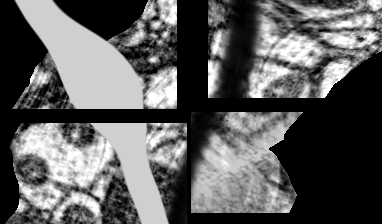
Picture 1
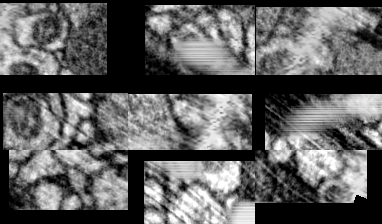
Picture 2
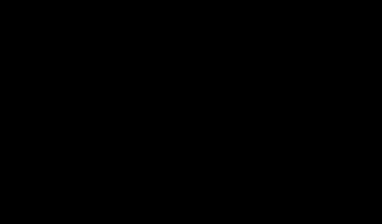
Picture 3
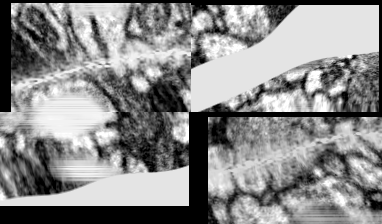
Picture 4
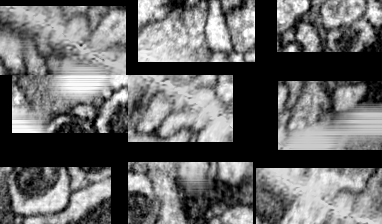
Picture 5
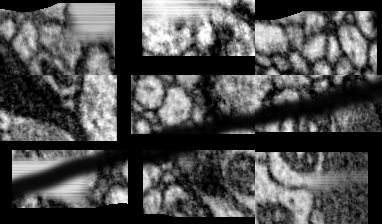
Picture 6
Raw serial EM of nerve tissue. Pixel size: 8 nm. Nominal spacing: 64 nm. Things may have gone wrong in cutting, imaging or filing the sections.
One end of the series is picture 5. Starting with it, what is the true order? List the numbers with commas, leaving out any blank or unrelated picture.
5, 6, 1, 2, 4

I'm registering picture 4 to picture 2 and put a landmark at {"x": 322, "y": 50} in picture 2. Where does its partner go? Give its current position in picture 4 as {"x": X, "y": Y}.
{"x": 362, "y": 215}

